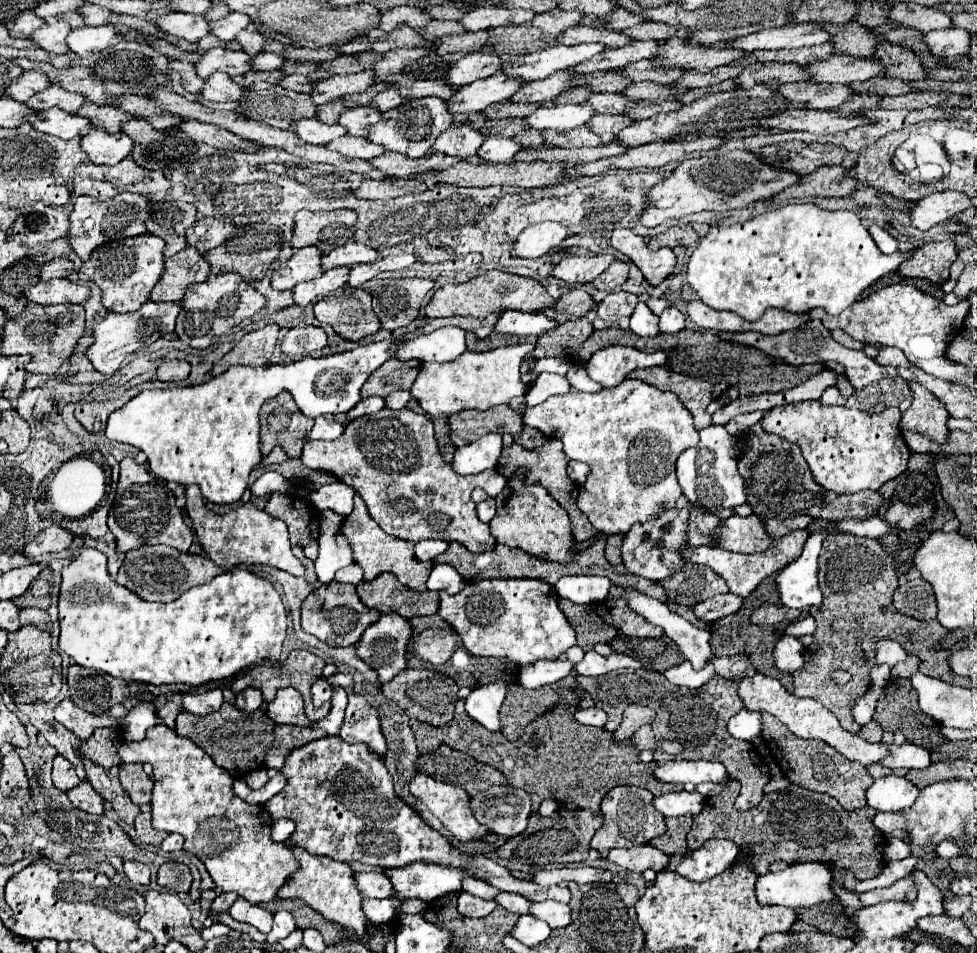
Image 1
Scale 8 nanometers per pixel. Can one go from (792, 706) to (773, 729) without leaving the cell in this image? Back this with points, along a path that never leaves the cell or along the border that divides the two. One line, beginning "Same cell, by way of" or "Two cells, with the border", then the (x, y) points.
Two cells, with the border (761, 712), (768, 712), (777, 717), (796, 737), (823, 741), (838, 751), (840, 755), (851, 761)

